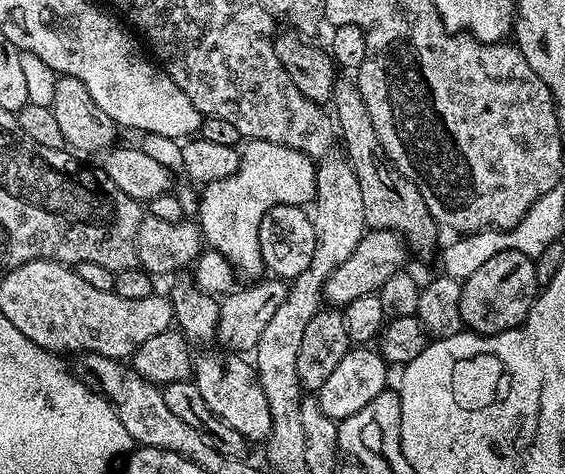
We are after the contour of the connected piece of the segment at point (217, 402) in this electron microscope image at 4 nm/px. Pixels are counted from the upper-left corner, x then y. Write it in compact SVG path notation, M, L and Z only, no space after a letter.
M209 349L202 357L198 356L191 374L192 380L199 395L203 395L203 403L207 403L215 416L227 423L227 427L239 431L246 442L264 442L271 431L271 407L267 407L267 395L263 395L263 387L256 379L254 366L250 362L248 365L240 352L225 352L221 354Z

